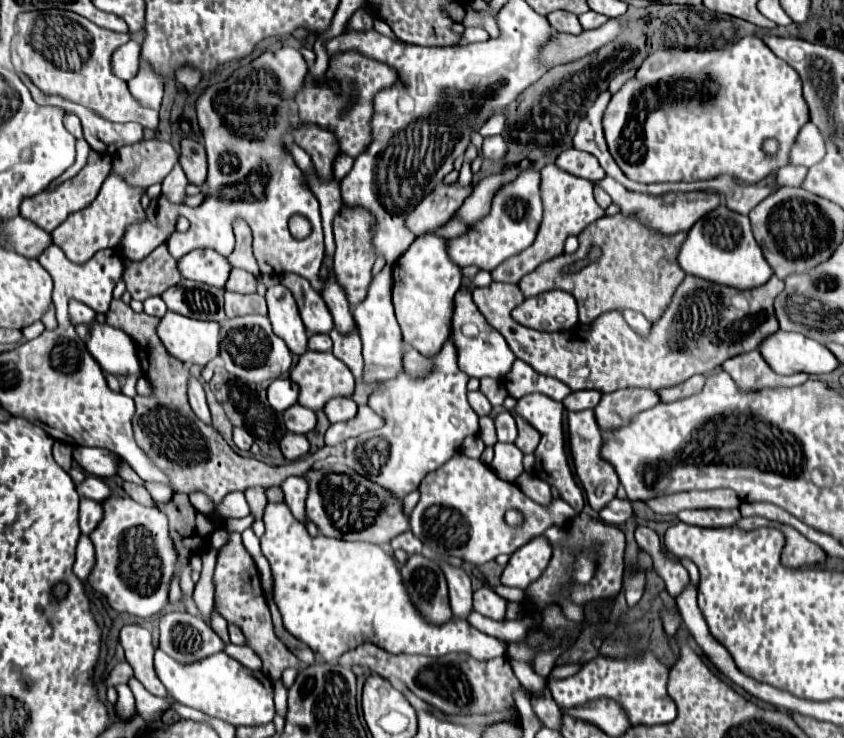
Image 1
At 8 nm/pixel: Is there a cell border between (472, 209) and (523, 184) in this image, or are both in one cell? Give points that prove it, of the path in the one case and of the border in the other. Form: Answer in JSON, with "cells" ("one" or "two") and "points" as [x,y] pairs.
{"cells":"two","points":[[469,225],[486,217],[495,192],[503,184],[513,181],[517,174],[522,173],[523,167]]}

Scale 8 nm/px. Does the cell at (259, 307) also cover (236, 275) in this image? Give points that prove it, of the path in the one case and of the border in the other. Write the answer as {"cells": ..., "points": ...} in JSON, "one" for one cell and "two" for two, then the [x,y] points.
{"cells":"two","points":[[224,291],[238,292],[241,294],[256,293]]}

